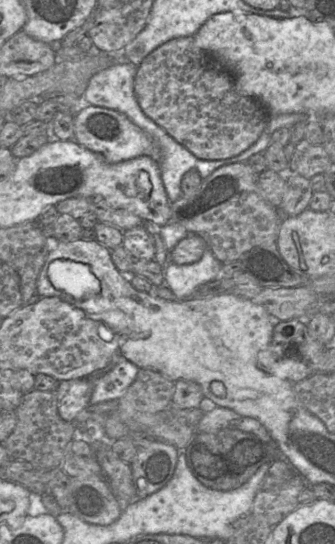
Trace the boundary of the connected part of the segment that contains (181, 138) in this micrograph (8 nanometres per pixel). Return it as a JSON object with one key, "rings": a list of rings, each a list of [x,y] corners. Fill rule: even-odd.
{"rings":[[[194,36],[179,37],[169,40],[147,55],[137,68],[134,80],[134,92],[141,109],[149,118],[164,129],[176,142],[187,148],[194,156],[204,160],[224,160],[241,154],[251,147],[262,133],[267,131],[267,126],[271,118],[271,115],[259,100],[238,91],[232,74],[220,66],[215,59],[205,55],[196,45]]]}

